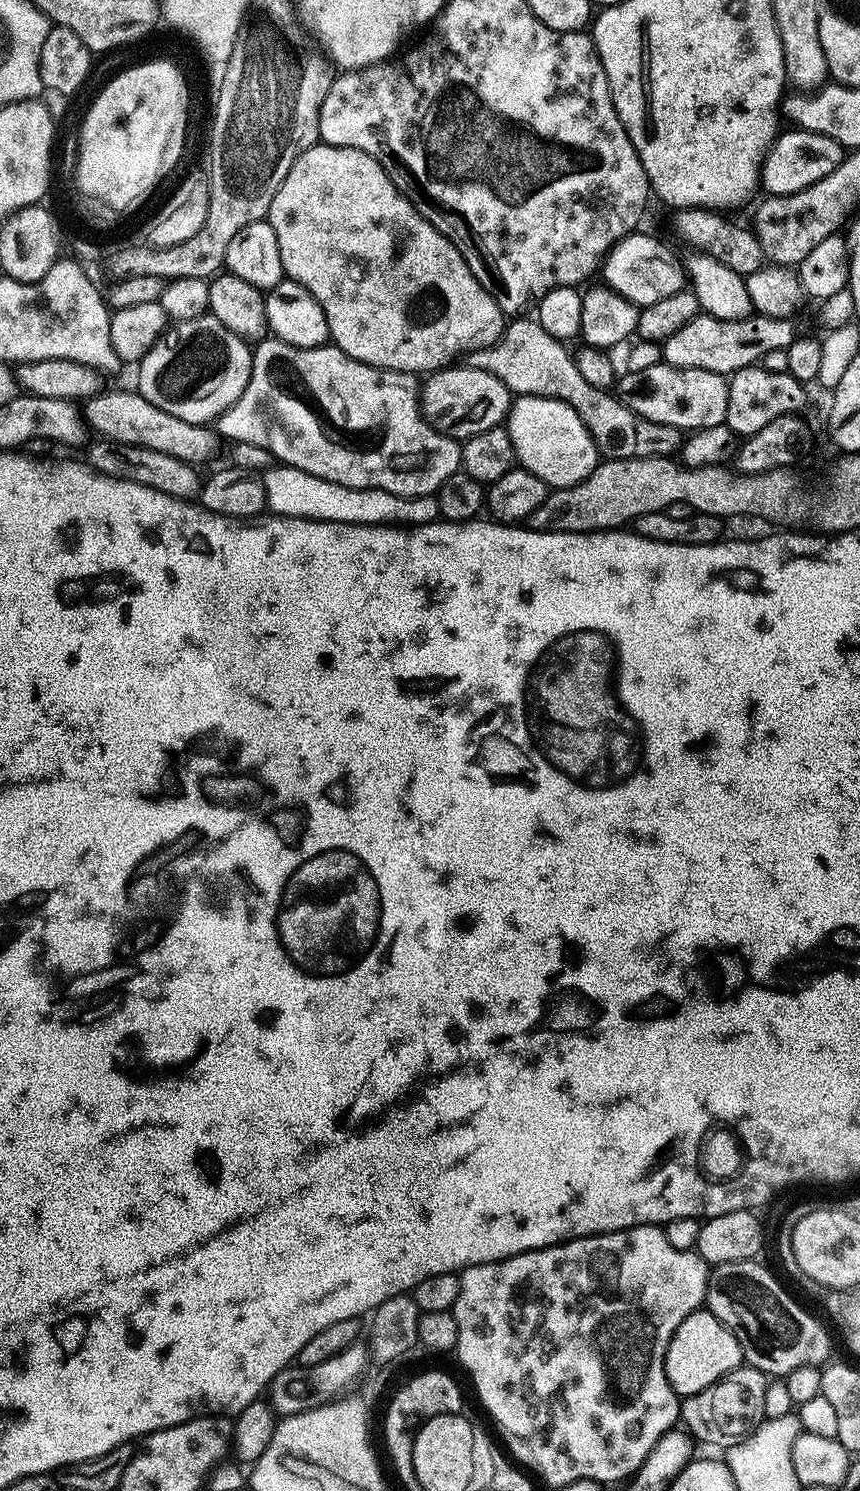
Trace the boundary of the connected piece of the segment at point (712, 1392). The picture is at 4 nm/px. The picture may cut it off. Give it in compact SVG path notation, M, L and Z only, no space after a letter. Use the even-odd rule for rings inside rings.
M747 1366L735 1368L718 1382L706 1386L706 1390L698 1390L698 1394L681 1399L680 1420L683 1427L697 1441L700 1439L712 1448L726 1450L742 1442L765 1421L764 1407L769 1383L768 1373L762 1370Z

